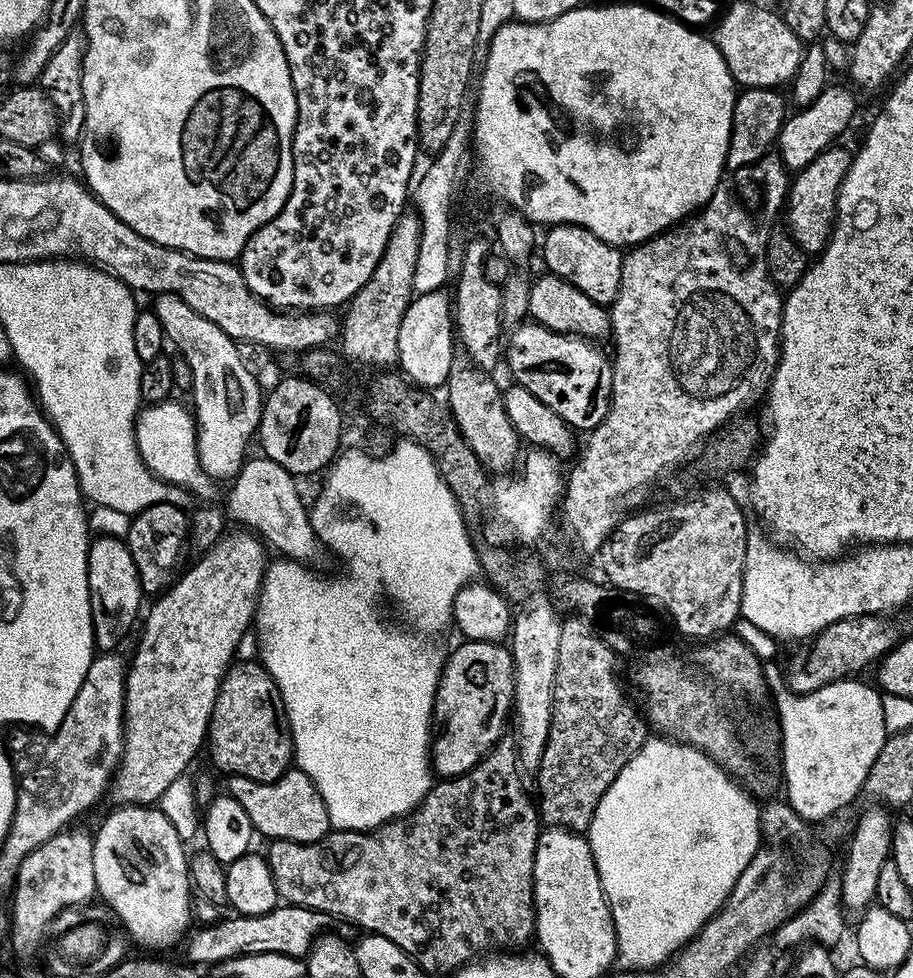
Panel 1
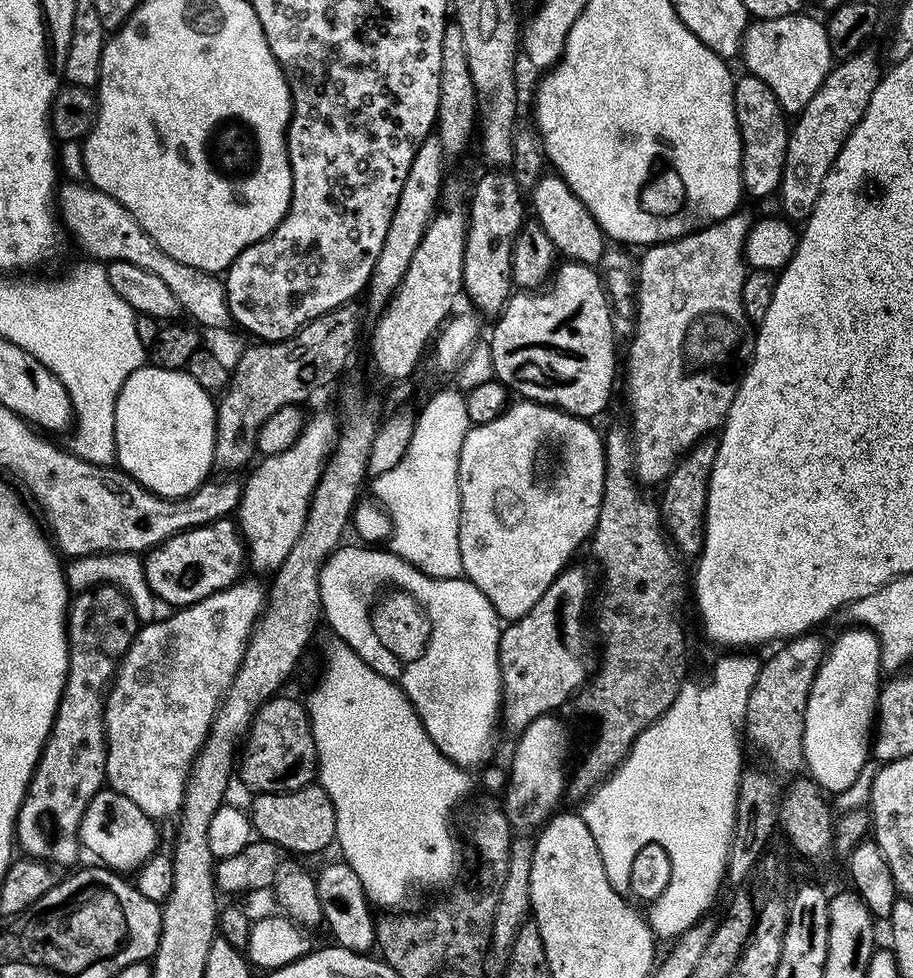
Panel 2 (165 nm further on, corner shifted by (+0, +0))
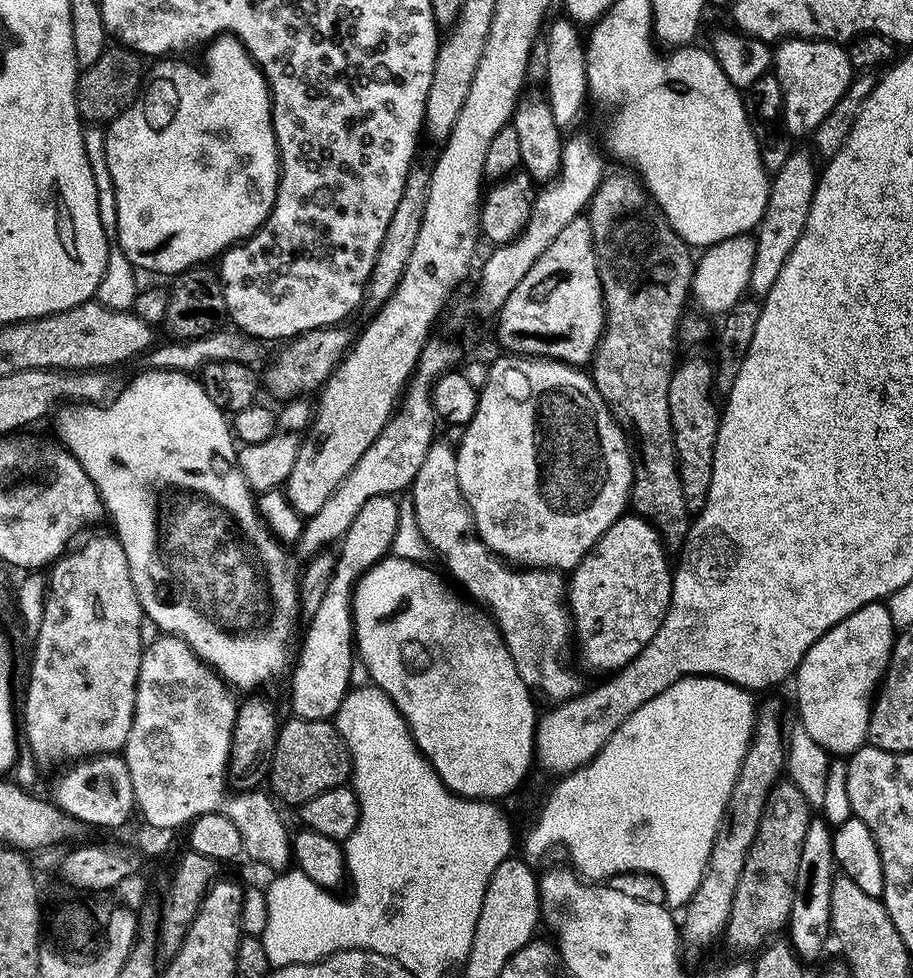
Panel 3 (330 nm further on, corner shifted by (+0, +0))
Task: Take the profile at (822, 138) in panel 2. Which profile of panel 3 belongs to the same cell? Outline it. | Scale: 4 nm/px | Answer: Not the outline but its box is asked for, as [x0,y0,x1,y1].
[747,150,818,297]

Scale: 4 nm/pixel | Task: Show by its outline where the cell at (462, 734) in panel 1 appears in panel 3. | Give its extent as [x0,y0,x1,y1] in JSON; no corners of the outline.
[566,514,674,674]

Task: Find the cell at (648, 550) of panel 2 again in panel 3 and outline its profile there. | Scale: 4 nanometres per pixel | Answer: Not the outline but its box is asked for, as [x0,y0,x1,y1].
[586,171,694,550]

